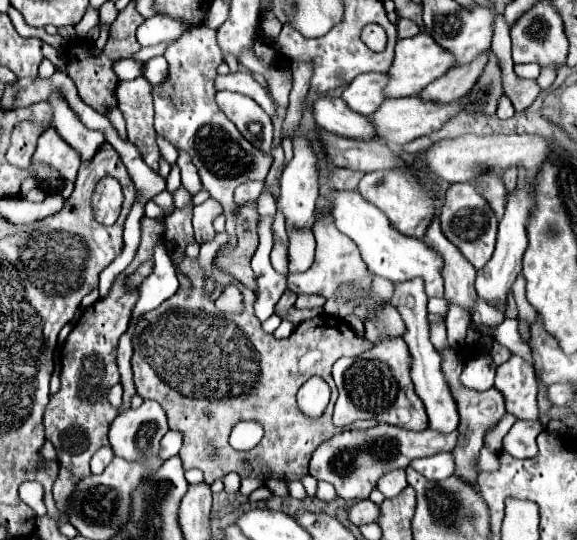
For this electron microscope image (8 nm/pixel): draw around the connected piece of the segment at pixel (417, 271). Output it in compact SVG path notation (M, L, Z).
M334 191L332 199L332 215L338 231L348 235L360 249L360 255L368 269L374 275L380 275L384 279L390 279L392 283L404 283L410 279L424 279L424 289L428 297L444 297L444 279L442 279L442 263L438 251L428 247L422 239L402 235L396 231L386 215L366 199L362 199L360 193L354 191Z

